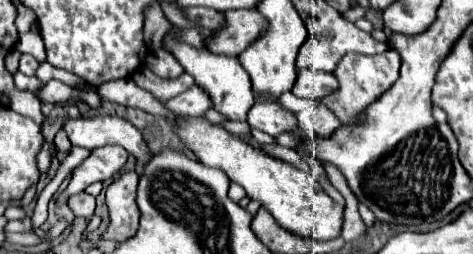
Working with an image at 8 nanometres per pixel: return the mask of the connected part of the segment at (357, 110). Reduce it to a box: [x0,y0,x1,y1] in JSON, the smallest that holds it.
[320,50,400,124]

